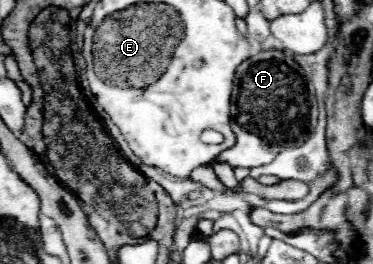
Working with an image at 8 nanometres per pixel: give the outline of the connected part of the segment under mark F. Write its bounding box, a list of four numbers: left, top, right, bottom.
[212,50,310,188]

